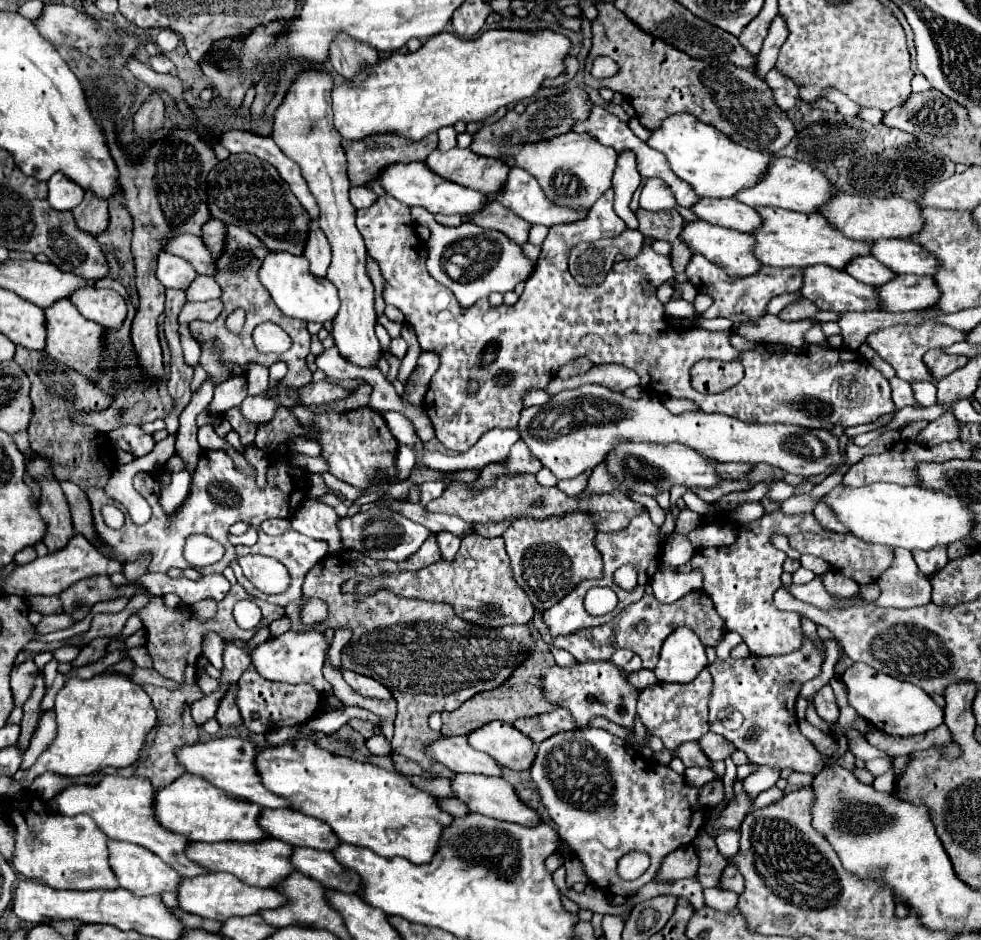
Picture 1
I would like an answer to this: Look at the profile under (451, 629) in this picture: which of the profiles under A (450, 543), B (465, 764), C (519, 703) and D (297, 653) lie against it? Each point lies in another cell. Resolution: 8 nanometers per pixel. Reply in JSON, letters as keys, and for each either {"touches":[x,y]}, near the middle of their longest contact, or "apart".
{"A":{"touches":[438,547]},"B":{"touches":[436,760]},"C":{"touches":[474,695]},"D":{"touches":[316,630]}}

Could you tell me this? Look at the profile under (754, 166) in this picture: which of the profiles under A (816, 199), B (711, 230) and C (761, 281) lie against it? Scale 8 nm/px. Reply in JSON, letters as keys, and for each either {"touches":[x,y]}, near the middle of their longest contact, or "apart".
{"A":{"touches":[759,181]},"B":"apart","C":"apart"}

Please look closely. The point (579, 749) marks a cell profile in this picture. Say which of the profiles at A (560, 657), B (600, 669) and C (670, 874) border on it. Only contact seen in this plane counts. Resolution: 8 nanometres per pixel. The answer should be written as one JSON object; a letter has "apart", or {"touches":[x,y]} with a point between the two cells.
{"A":"apart","B":{"touches":[583,729]},"C":{"touches":[667,855]}}

